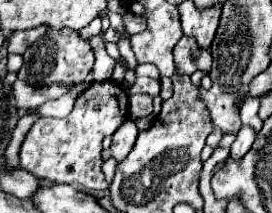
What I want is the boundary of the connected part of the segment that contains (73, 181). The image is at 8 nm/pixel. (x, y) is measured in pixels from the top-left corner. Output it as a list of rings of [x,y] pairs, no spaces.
[[[92,82],[74,102],[66,118],[38,118],[28,130],[20,148],[20,168],[54,184],[70,184],[92,192],[106,190],[102,174],[102,140],[112,136],[128,118],[128,92],[112,82]]]

